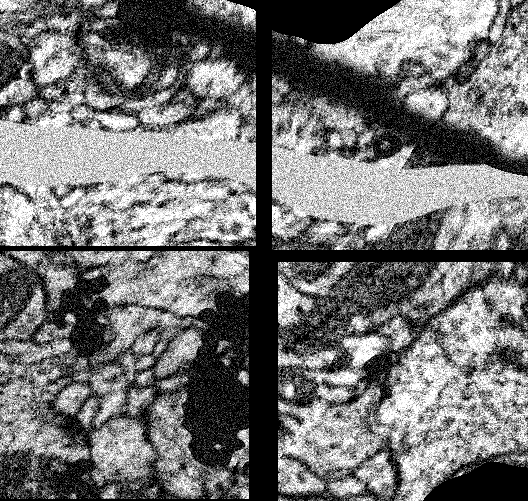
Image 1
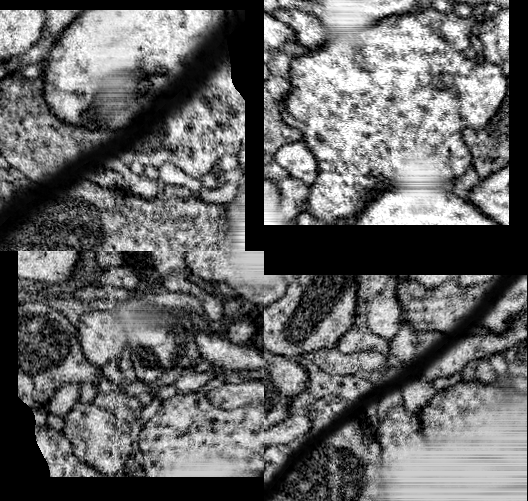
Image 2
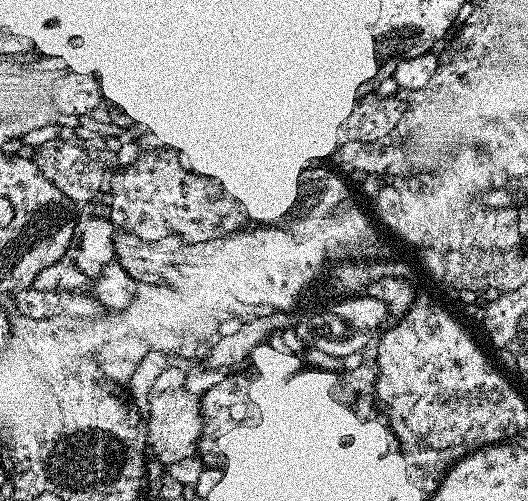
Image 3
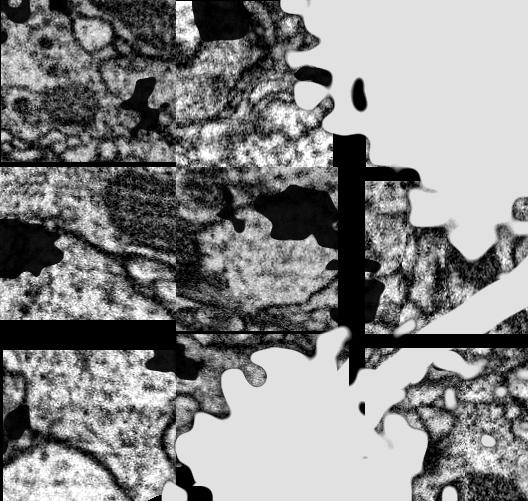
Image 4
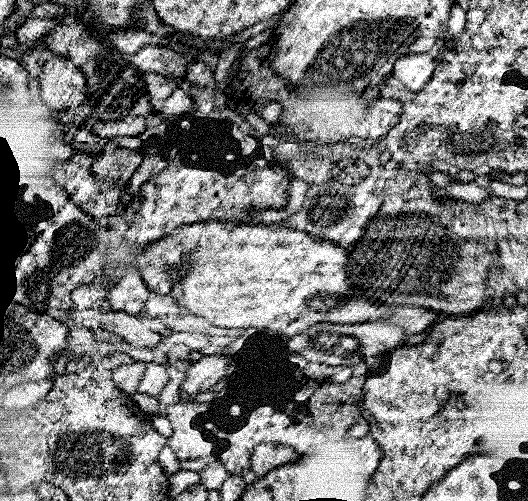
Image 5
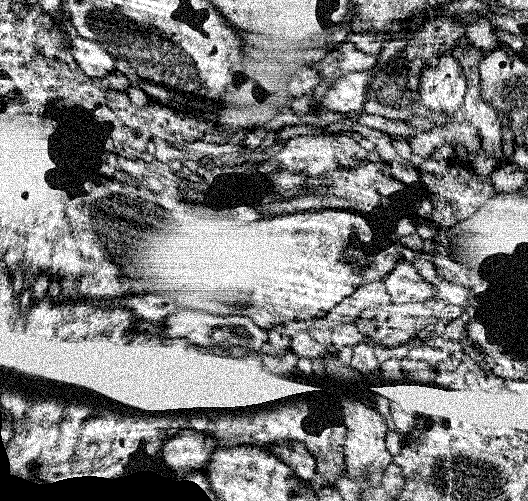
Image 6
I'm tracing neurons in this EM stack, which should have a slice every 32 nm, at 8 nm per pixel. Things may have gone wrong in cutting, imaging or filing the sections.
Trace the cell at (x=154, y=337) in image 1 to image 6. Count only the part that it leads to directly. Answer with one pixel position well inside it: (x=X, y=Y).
(x=363, y=361)

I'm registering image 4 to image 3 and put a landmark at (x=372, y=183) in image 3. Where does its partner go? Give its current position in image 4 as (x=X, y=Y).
(x=127, y=147)

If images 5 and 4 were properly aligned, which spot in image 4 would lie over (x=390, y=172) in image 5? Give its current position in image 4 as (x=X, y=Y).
(x=154, y=142)

